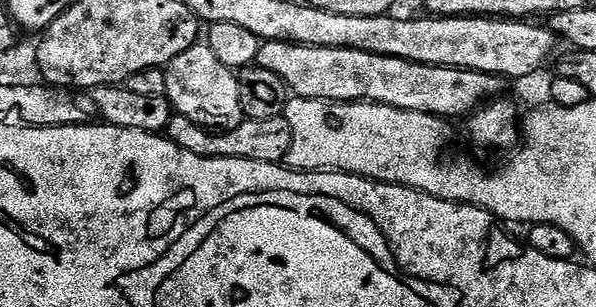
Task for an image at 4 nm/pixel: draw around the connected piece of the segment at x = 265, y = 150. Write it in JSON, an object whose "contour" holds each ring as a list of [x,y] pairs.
{"contour":[[[172,114],[165,135],[181,149],[206,159],[248,159],[258,163],[282,164],[289,153],[289,145],[293,145],[293,129],[289,129],[289,121],[283,115],[268,119],[244,118],[237,129],[212,133],[206,127],[198,127],[189,121],[189,117]]]}

